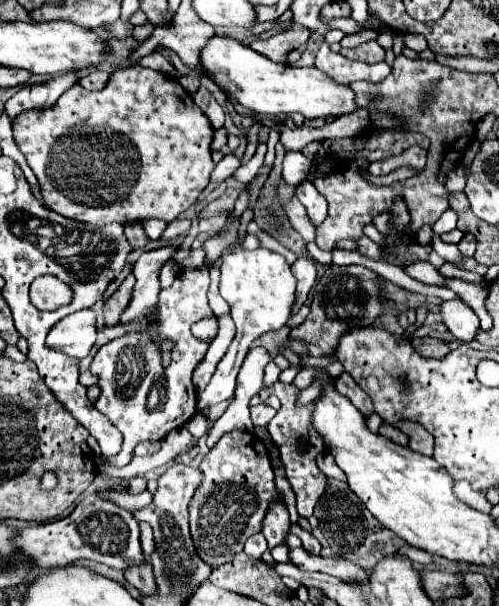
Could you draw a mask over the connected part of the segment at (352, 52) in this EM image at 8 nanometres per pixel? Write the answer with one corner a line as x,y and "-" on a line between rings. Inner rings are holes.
377,40
365,42
357,48
341,48
341,54
349,60
359,60
365,64
377,64
377,62
385,60
385,50
379,46

